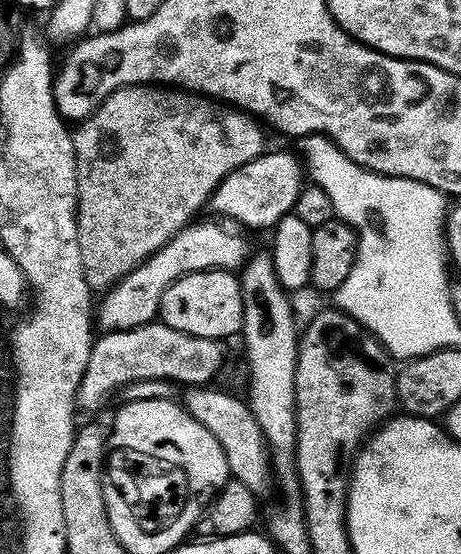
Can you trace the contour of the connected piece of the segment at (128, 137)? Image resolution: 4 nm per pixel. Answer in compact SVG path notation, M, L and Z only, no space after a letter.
M124 85L111 93L92 114L79 122L72 133L74 155L76 156L76 178L78 179L78 203L76 204L76 226L78 227L78 247L82 247L82 267L86 283L93 291L106 291L120 281L134 267L138 267L150 255L154 255L168 240L183 229L197 216L200 208L212 200L212 193L230 171L250 163L255 157L265 152L264 133L261 122L225 102L203 96L199 93L181 91L175 87L157 87L154 85Z

